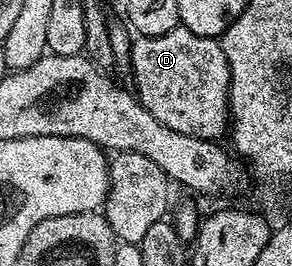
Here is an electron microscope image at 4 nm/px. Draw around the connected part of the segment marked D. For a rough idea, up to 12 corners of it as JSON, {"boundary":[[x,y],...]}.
{"boundary":[[137,36],[132,87],[163,126],[204,140],[231,124],[220,39]]}

